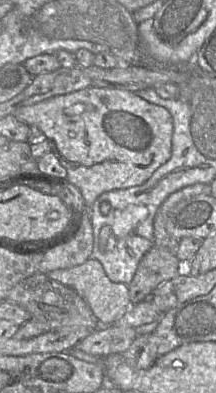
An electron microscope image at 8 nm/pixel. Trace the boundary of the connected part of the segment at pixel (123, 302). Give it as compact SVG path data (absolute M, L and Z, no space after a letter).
M89 258L83 264L68 269L53 270L47 275L75 290L88 303L101 326L115 324L132 305L128 285L111 281L106 275L102 264L96 259Z

